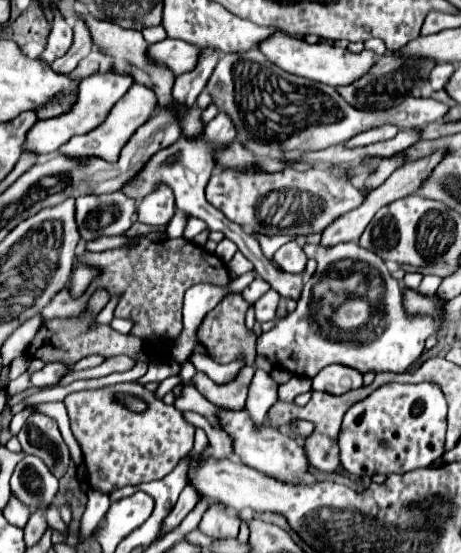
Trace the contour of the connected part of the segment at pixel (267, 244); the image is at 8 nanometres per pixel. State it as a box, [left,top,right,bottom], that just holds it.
[256,235,298,271]

